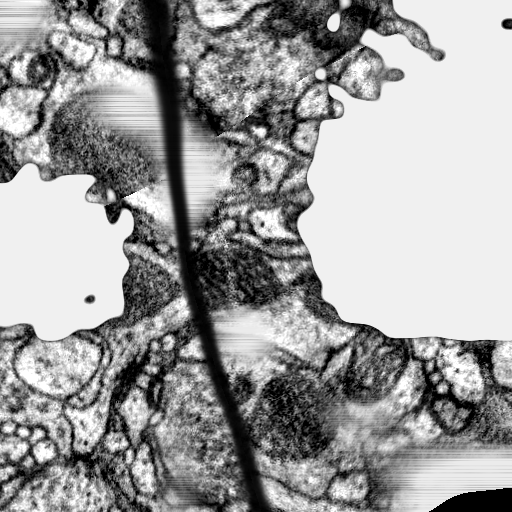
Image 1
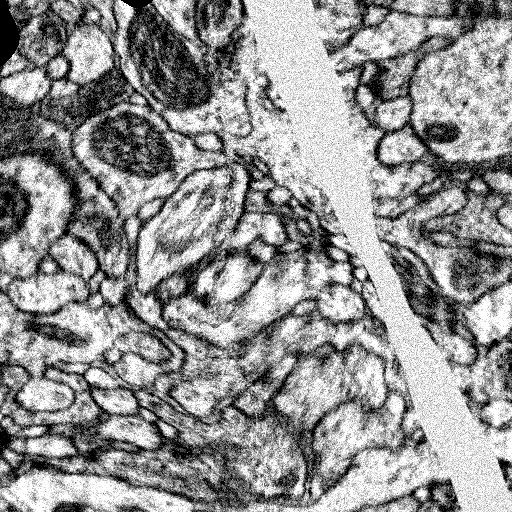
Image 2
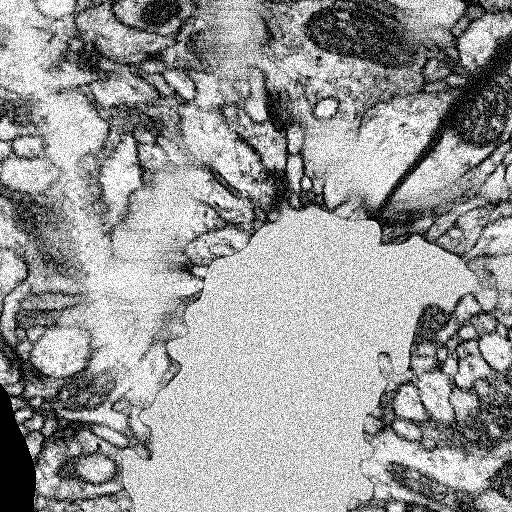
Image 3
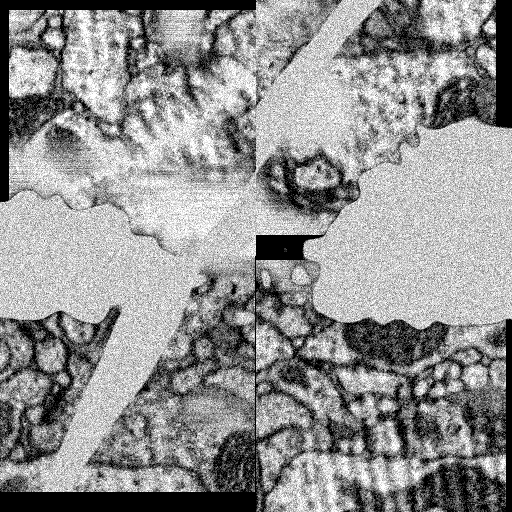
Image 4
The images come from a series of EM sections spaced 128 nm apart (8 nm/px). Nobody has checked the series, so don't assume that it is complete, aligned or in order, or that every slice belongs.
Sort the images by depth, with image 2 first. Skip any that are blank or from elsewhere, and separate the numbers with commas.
2, 4, 3, 1

